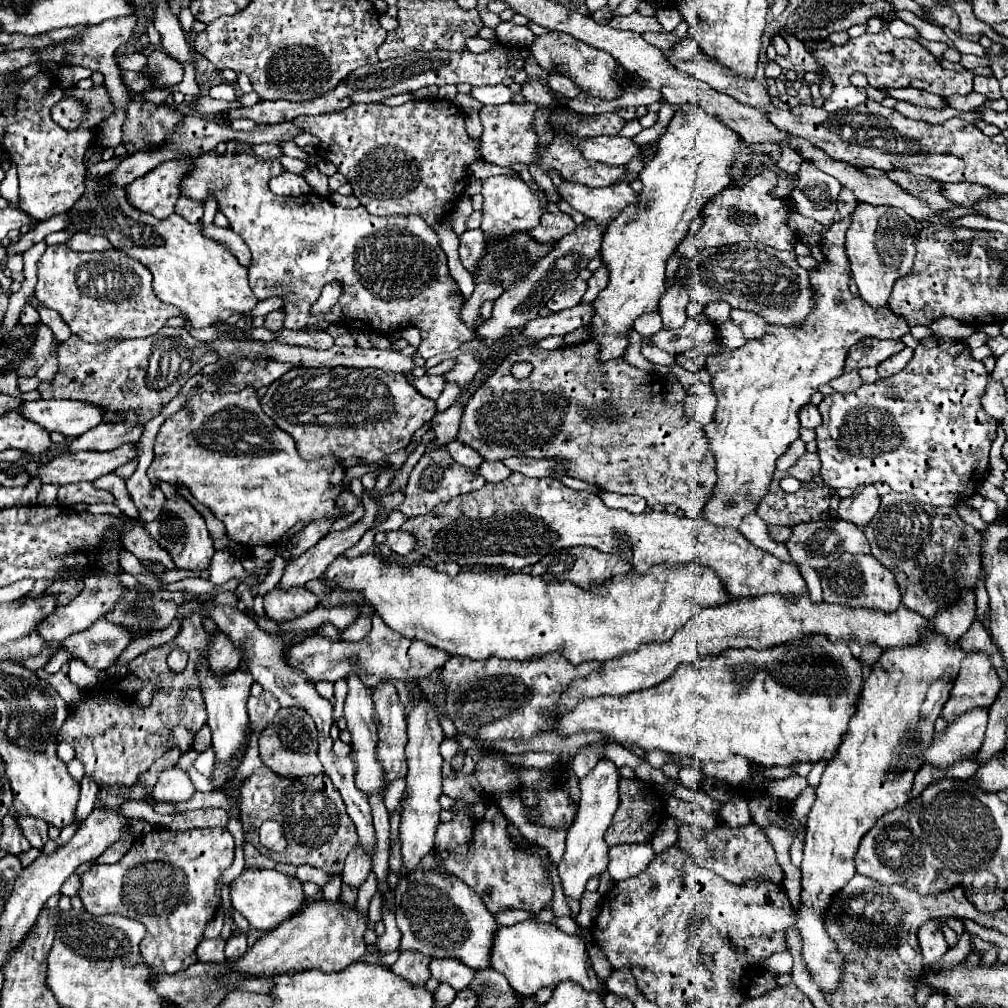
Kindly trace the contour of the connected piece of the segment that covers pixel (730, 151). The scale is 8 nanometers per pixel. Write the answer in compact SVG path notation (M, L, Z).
M683 104L677 108L675 116L671 118L667 132L657 142L657 156L647 164L639 180L643 182L641 196L641 210L627 208L605 232L603 244L601 244L601 256L609 272L609 284L607 288L597 296L593 302L593 318L587 326L589 340L599 344L599 360L619 360L625 356L629 348L629 332L633 330L633 322L643 314L655 314L659 310L659 298L665 294L665 266L673 250L679 246L679 242L687 236L689 224L701 214L703 206L713 198L719 190L723 190L731 178L729 170L733 162L737 160L741 152L741 138L731 128L727 128L717 116L701 110L695 104Z

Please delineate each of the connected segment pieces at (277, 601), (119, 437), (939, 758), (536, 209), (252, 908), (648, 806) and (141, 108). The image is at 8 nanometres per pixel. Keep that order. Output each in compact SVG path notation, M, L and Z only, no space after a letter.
M299 586L295 590L277 590L273 588L265 596L265 614L275 622L291 622L319 604L317 596L307 588Z
M101 422L69 444L69 450L115 450L123 444L137 444L143 434L143 424L127 426L125 422Z
M975 708L957 718L953 724L945 728L945 732L935 732L933 744L925 754L925 762L947 768L957 760L971 758L973 752L983 744L983 736L987 730L989 708Z
M491 176L483 180L483 224L481 230L485 236L505 236L513 232L529 232L539 226L539 218L543 214L543 202L537 194L523 182L521 176Z
M245 870L237 880L231 884L231 902L237 912L241 912L249 924L257 930L271 930L277 924L283 924L291 916L297 916L305 906L305 892L303 884L287 874L277 870Z
M621 778L619 782L619 808L607 828L605 842L609 846L649 842L655 834L655 810L661 806L661 796L639 778Z
M129 102L129 108L127 108L127 120L123 124L123 144L127 148L129 154L135 154L139 150L145 150L145 148L157 148L165 138L167 134L173 132L173 128L183 120L183 112L173 108L173 106L155 106L151 102Z

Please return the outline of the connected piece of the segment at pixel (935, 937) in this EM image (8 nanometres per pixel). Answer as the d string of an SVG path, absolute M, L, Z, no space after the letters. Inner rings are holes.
M929 922L917 930L919 946L923 952L923 964L935 964L943 958L943 954L949 950L949 944L941 932L941 926L935 922Z

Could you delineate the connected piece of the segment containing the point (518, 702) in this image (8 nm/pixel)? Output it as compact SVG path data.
M811 636L801 638L799 642L789 642L787 646L775 646L771 650L725 650L723 654L707 656L691 664L679 664L659 686L623 696L581 698L573 710L555 714L559 698L569 688L569 682L585 678L591 672L599 672L601 668L603 662L571 666L559 654L547 654L545 658L525 662L503 660L497 656L489 656L485 660L451 656L439 670L439 690L445 694L445 698L441 698L441 708L451 718L459 734L487 742L531 740L547 732L557 732L559 736L599 732L607 744L641 748L643 752L659 748L671 754L685 754L701 762L721 762L739 754L761 766L791 766L795 762L819 762L833 758L841 736L847 732L849 718L855 712L863 686L861 664L853 658L847 646L841 642L831 644L823 636Z

